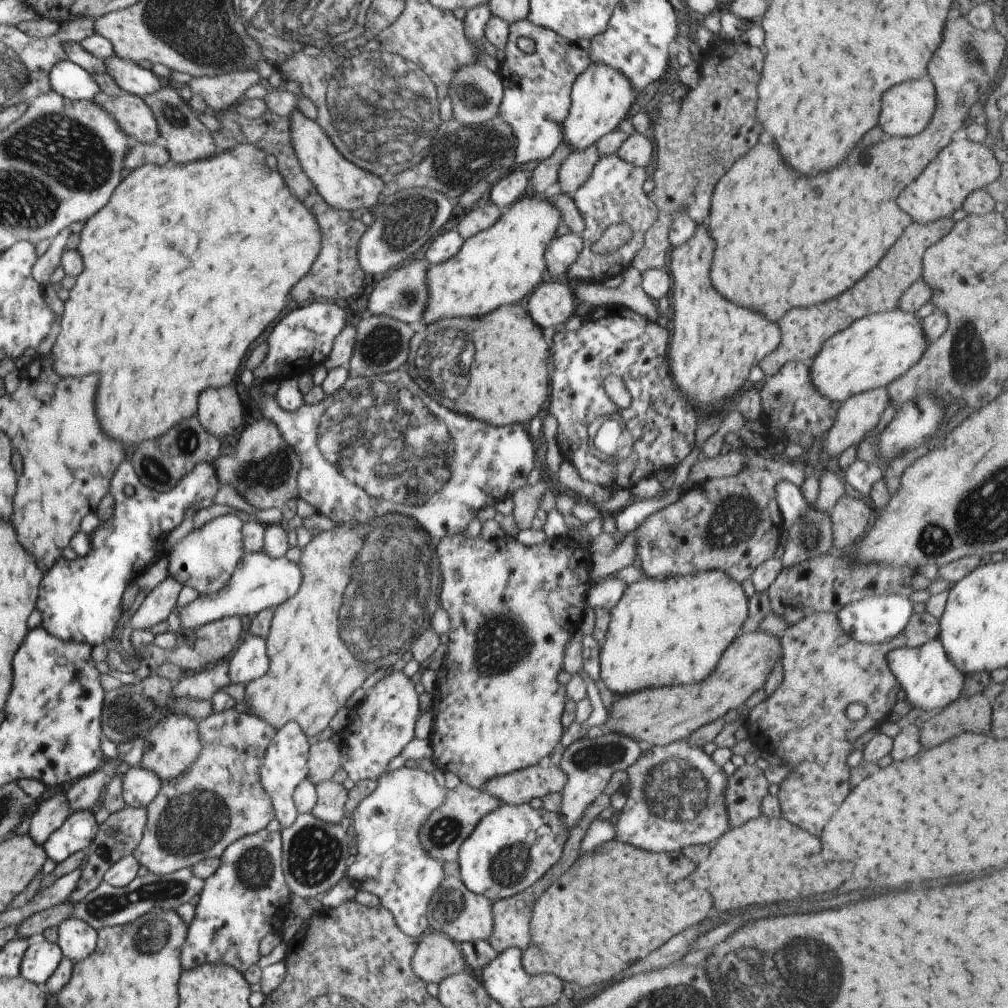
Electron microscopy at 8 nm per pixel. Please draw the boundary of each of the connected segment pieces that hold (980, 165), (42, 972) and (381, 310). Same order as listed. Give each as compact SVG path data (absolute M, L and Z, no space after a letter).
M968 137L950 141L930 162L922 176L900 192L896 202L906 214L912 216L914 222L920 224L950 217L956 210L963 208L963 202L969 194L984 189L1001 175L1001 165L994 151L984 143L975 143Z
M47 940L29 944L20 965L20 976L31 983L44 985L60 964L63 954L57 943Z
M410 258L406 264L390 269L369 294L368 312L372 315L386 315L414 326L419 324L429 301L428 268L428 262L425 259Z

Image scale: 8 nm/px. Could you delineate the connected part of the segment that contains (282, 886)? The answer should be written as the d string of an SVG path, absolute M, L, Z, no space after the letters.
M267 829L243 836L226 847L221 854L218 870L205 880L205 887L200 894L200 900L195 906L195 915L188 925L180 962L186 970L200 967L201 964L226 963L244 973L261 957L259 951L261 940L270 933L279 932L290 910L290 894L285 873L282 868L283 842L281 831L270 832Z

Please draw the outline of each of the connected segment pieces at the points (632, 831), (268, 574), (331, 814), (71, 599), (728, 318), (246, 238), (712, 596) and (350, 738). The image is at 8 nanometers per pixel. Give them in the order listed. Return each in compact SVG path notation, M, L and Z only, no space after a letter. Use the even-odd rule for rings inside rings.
M693 737L688 739L682 739L679 741L671 742L666 745L666 748L659 746L652 746L649 750L645 750L640 755L640 758L636 760L631 767L627 768L628 773L628 786L629 791L627 792L627 799L624 808L617 812L614 816L614 826L615 826L615 838L616 840L622 840L622 842L628 842L636 848L644 848L644 850L652 850L652 852L676 852L682 850L684 847L689 847L690 845L703 845L706 843L716 842L728 829L731 828L731 822L729 821L729 814L727 813L727 802L725 801L725 792L727 791L728 778L726 773L719 764L714 762L714 759L706 754L701 746L691 745L689 742ZM656 758L682 758L682 760L690 760L706 778L708 782L708 788L710 788L710 804L704 812L698 814L698 818L694 818L692 822L680 822L680 820L672 820L672 814L670 818L662 818L662 814L658 812L648 812L648 808L644 806L644 796L642 796L642 786L644 786L644 778L648 774L650 768L654 768L656 764Z
M266 551L245 553L224 588L212 594L198 595L193 602L177 608L184 633L231 616L255 616L264 609L285 603L299 589L301 568L288 557L272 558Z
M333 779L318 783L317 803L312 809L312 814L320 820L334 824L344 822L344 806L348 800L348 791Z
M122 462L111 478L110 494L114 497L113 514L108 520L100 521L91 534L91 551L83 557L68 560L59 558L44 574L41 580L36 609L42 612L41 625L57 639L78 641L90 646L104 645L113 638L118 622L123 615L122 594L129 582L135 581L145 568L160 556L166 556L164 542L168 534L184 520L186 510L194 505L196 512L214 503L220 488L219 478L212 463L198 463L190 472L166 492L158 492L140 482L130 462Z
M697 224L693 237L673 248L668 267L674 302L668 371L683 397L703 414L722 408L724 398L738 397L749 385L747 378L752 366L780 344L776 322L764 320L760 312L750 308L730 304L720 292L714 292L710 284L714 246L708 226Z
M240 143L234 145L232 148L219 151L215 155L209 156L202 160L195 160L186 164L178 163L166 163L160 166L159 164L145 164L135 168L122 179L122 182L114 189L113 195L110 197L108 204L101 208L92 218L89 218L86 222L84 229L80 232L81 240L77 247L78 252L83 258L83 271L77 276L76 284L74 288L69 290L69 298L65 301L65 313L58 327L58 336L55 346L52 348L50 355L53 356L55 371L63 377L76 378L76 376L86 376L86 374L92 374L92 372L98 372L102 374L102 380L100 380L100 388L98 388L98 394L96 394L96 412L98 412L98 420L104 428L104 432L116 440L122 440L126 446L130 444L140 444L142 440L150 440L150 438L158 438L162 434L166 434L176 422L184 420L184 418L190 418L196 414L196 404L198 404L198 396L202 390L206 390L208 386L226 386L234 380L234 376L238 374L240 370L240 364L244 360L244 356L248 354L250 346L254 340L258 340L262 336L262 332L280 316L280 312L290 304L290 290L292 286L302 278L306 276L307 272L313 267L315 260L318 258L321 251L322 231L315 219L314 214L305 207L302 201L296 198L296 195L288 188L285 178L276 170L270 169L266 164L266 152L254 143Z
M710 570L700 571L693 575L684 576L666 576L665 578L646 577L645 580L639 580L631 583L626 587L620 600L611 608L609 627L604 639L604 644L601 644L600 676L606 683L608 689L616 695L629 695L636 691L645 690L650 687L660 686L678 686L678 684L696 684L700 680L704 680L718 664L722 652L732 644L732 641L742 632L741 628L749 613L749 598L746 597L742 585L734 580L724 571Z
M390 670L385 677L366 691L362 701L350 708L349 723L343 728L341 740L348 747L348 757L342 758L341 768L355 783L361 780L377 780L386 771L390 760L398 756L403 748L415 738L415 726L421 716L418 696L414 682L403 671Z

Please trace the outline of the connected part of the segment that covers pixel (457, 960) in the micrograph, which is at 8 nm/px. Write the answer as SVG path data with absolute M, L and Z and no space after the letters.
M428 931L419 939L418 943L419 945L411 960L412 970L427 983L439 983L447 976L461 973L467 969L461 949L445 932Z

